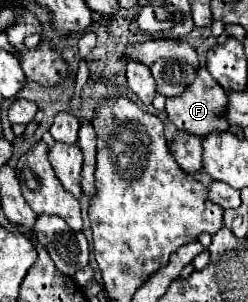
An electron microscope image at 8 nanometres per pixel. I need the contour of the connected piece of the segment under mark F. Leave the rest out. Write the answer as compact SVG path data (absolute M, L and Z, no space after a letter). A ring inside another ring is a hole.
M206 68L198 70L194 84L188 86L188 92L184 92L184 96L176 96L166 102L166 114L168 114L170 122L178 130L196 134L200 138L206 138L212 132L230 130L230 124L226 120L226 108L228 108L228 94L224 92L224 88L220 88L220 84L216 84L216 80L212 80L212 76Z

